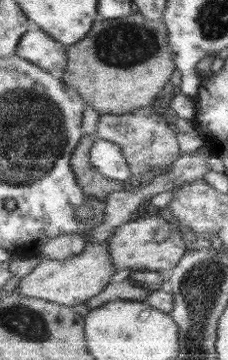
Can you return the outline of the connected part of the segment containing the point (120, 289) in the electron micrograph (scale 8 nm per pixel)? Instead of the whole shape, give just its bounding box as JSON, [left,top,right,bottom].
[87,276,151,309]

